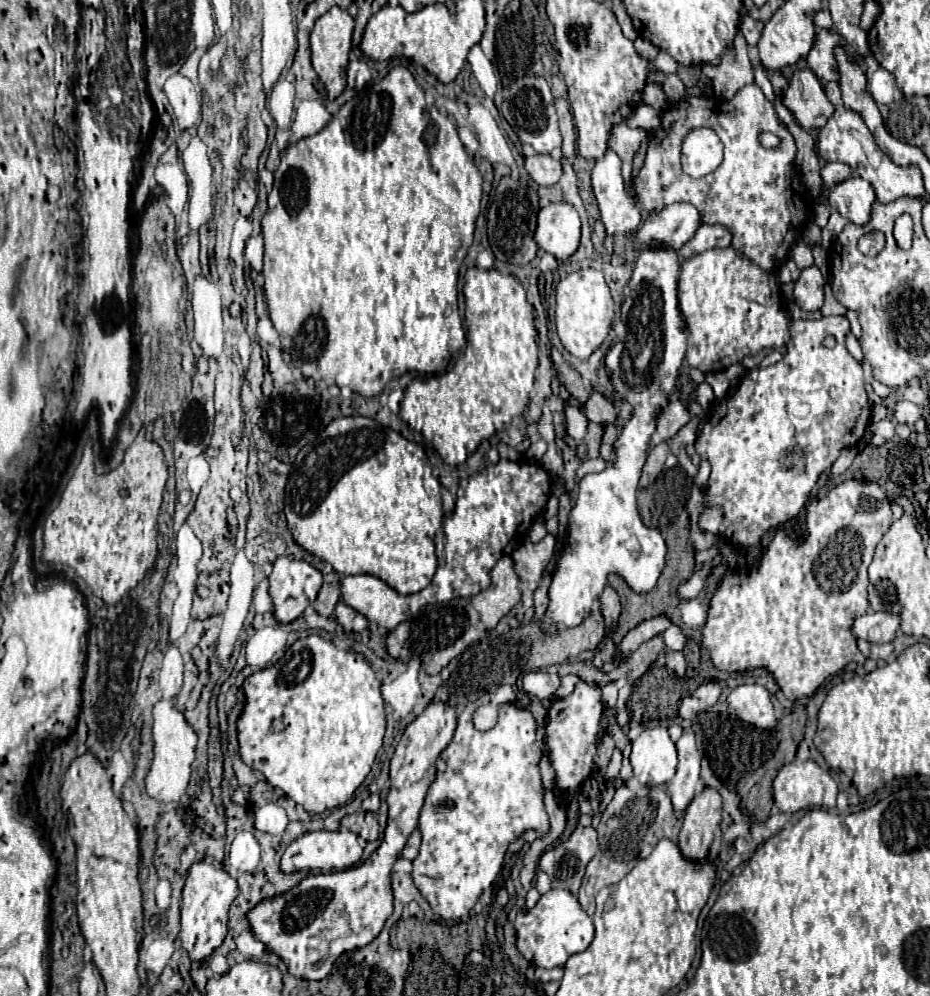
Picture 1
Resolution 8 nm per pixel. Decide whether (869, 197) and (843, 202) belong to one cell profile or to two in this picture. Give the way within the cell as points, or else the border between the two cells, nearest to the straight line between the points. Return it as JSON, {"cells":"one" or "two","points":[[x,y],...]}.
{"cells":"one","points":[[838,198]]}

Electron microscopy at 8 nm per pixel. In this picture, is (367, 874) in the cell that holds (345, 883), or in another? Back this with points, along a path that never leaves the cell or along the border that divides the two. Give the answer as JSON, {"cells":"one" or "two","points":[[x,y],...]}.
{"cells":"one","points":[[355,874]]}

